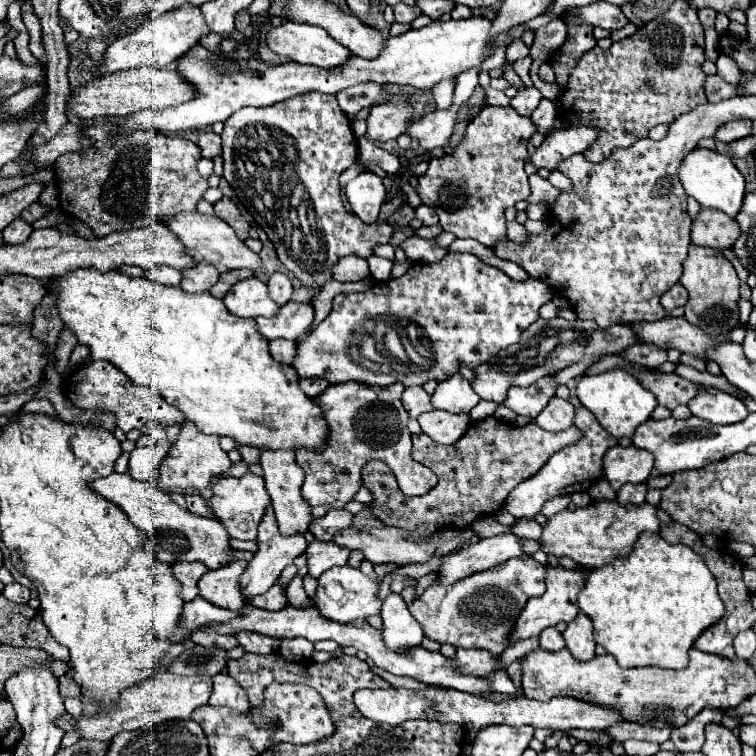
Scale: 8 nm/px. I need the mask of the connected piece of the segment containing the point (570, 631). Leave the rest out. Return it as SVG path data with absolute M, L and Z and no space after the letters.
M578 615L574 621L568 623L566 631L562 633L566 639L568 651L578 661L590 661L594 657L594 637L592 637L592 623L588 617Z

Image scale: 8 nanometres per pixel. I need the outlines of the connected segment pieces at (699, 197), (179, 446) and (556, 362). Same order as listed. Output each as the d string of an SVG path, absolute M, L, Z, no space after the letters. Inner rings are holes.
M694 149L682 159L678 167L678 177L686 195L694 197L702 207L720 209L730 217L736 217L736 213L740 211L742 199L744 199L744 177L734 167L728 155L722 155L710 149Z
M186 421L180 429L178 441L172 445L172 449L168 451L168 455L162 461L160 487L162 489L178 487L178 489L182 489L182 493L186 493L186 489L190 489L190 487L194 487L196 491L202 491L204 487L208 487L212 483L212 479L216 475L222 475L224 471L228 471L230 465L232 465L232 461L228 459L228 453L222 451L222 447L220 447L220 437L204 435L194 427L194 423Z
M556 317L552 321L538 319L520 335L518 343L498 351L490 359L490 363L482 363L478 369L474 369L472 387L480 395L480 399L504 403L506 393L512 385L526 387L528 383L534 383L534 379L540 379L542 375L556 373L572 363L582 361L584 355L594 355L594 357L614 355L634 343L636 343L636 339L634 339L630 327L626 327L626 325L612 325L612 327L600 329L594 321L580 321L580 319L566 321L562 317ZM558 329L564 329L564 333L566 333L564 339L560 339Z

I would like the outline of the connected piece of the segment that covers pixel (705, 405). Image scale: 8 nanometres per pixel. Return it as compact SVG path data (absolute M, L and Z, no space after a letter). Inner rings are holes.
M698 385L698 395L688 403L688 409L692 415L716 425L732 425L748 415L748 409L738 397L708 385Z

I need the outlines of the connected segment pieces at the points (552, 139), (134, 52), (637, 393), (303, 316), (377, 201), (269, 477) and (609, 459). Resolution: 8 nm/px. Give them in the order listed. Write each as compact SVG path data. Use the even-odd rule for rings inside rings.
M568 125L566 129L556 129L534 151L532 163L538 169L546 167L554 171L558 161L562 161L564 157L584 153L596 141L598 131L600 131L598 127L586 127L586 125Z
M182 5L178 9L166 11L162 15L148 17L142 27L130 35L118 37L106 51L106 57L100 65L104 75L124 71L124 69L138 69L138 67L154 67L162 69L174 61L178 61L188 49L196 45L196 41L210 33L210 27L206 25L200 7L196 5Z
M620 369L606 371L600 375L584 375L576 385L576 395L580 403L594 413L598 423L616 439L632 437L636 427L648 421L650 413L658 405L654 395L650 395L650 391L646 391L630 373Z
M288 301L286 305L280 307L276 317L264 319L258 317L258 331L270 341L270 339L292 339L296 341L314 321L314 307L310 303L296 303Z
M366 171L346 185L346 197L364 223L374 223L386 199L386 187L378 175Z
M262 451L260 457L260 467L264 469L264 481L266 481L266 491L272 499L274 515L278 521L278 529L282 535L304 535L312 523L312 509L302 497L302 483L304 483L304 471L298 467L294 451Z
M612 447L604 455L606 479L618 491L624 483L644 483L654 467L654 455L646 449L630 447Z

